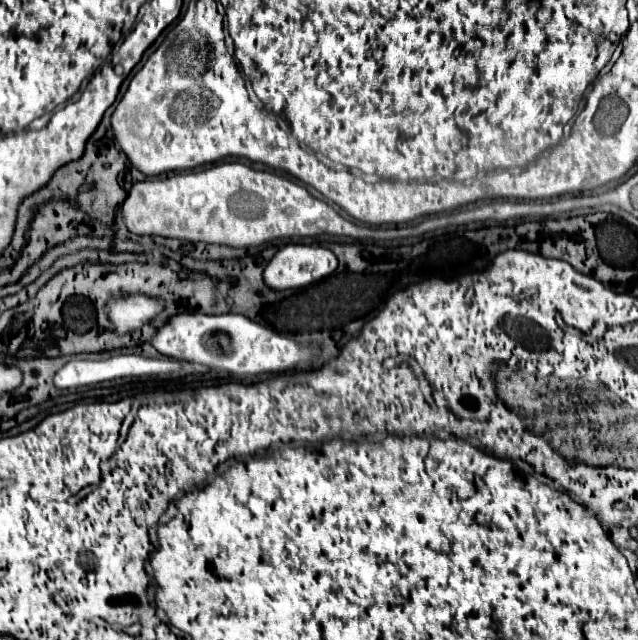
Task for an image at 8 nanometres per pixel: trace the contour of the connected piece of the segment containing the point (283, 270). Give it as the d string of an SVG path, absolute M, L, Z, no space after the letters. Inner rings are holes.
M318 243L287 244L266 266L264 282L277 291L306 288L330 276L337 267L333 252Z

